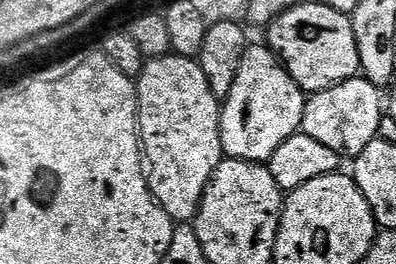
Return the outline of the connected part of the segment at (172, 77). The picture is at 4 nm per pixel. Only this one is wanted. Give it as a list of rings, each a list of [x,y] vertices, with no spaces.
[[[174,53],[150,60],[137,80],[139,92],[139,134],[149,164],[149,182],[155,199],[176,224],[194,220],[213,173],[225,156],[221,145],[221,100],[209,89],[209,81],[195,59]]]

